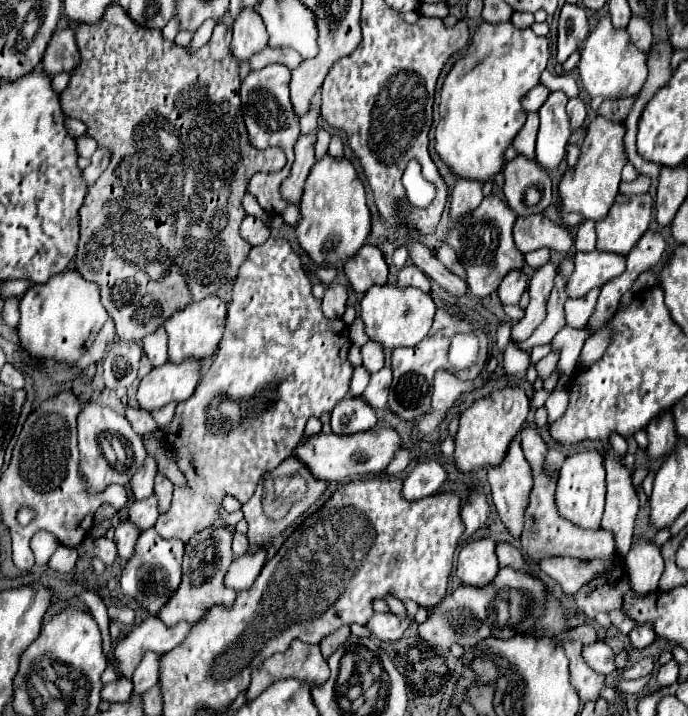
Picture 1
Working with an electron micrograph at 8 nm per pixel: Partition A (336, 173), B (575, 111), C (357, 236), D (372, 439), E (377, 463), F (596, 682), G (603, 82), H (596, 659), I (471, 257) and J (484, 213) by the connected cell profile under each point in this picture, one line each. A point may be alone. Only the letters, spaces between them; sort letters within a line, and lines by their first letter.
A C
B
D E
F
G
H
I J

